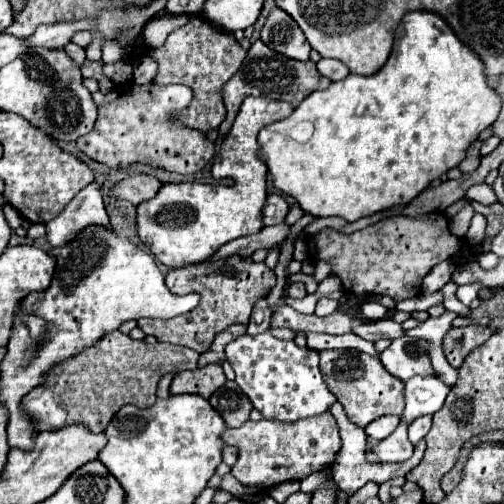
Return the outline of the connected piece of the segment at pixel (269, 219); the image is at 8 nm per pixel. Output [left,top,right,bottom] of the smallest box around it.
[263,194,289,226]

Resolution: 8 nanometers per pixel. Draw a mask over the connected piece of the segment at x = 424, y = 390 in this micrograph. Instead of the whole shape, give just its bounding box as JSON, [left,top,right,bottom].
[403,378,451,422]

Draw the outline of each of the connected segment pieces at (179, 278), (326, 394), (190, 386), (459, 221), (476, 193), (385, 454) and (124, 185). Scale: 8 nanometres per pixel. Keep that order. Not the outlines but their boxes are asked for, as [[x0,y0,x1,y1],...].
[[139,256,275,354],[227,332,335,422],[171,364,225,398],[451,204,475,238],[467,184,497,206],[373,422,413,462],[113,174,163,206]]

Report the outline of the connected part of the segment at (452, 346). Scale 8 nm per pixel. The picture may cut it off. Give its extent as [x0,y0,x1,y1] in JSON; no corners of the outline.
[443,326,493,368]

